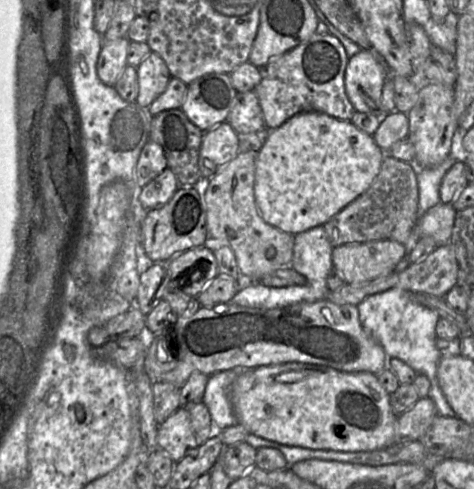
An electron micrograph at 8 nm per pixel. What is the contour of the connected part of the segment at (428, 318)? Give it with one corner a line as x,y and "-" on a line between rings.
393,287
366,297
357,305
359,320
364,330
383,347
388,357
402,360
417,374
423,374
428,378
428,397
434,402
437,414
456,417
439,387
437,378
438,363
444,354
435,343
435,328
440,317
436,312
413,301
411,293

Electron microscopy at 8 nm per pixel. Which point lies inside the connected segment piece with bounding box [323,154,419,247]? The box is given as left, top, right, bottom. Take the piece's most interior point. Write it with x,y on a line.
387,210

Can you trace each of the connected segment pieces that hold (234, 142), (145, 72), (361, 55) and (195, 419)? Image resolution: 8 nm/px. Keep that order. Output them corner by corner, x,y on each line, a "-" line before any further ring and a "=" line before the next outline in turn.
228,121
204,132
199,153
201,184
211,179
239,153
239,135
=
150,52
136,69
138,75
136,103
142,108
148,108
164,92
171,75
164,60
155,52
=
362,49
349,58
344,87
355,111
373,114
381,122
389,114
381,103
383,85
389,74
376,60
372,50
=
203,401
189,403
159,425
158,448
176,463
204,444
215,430

